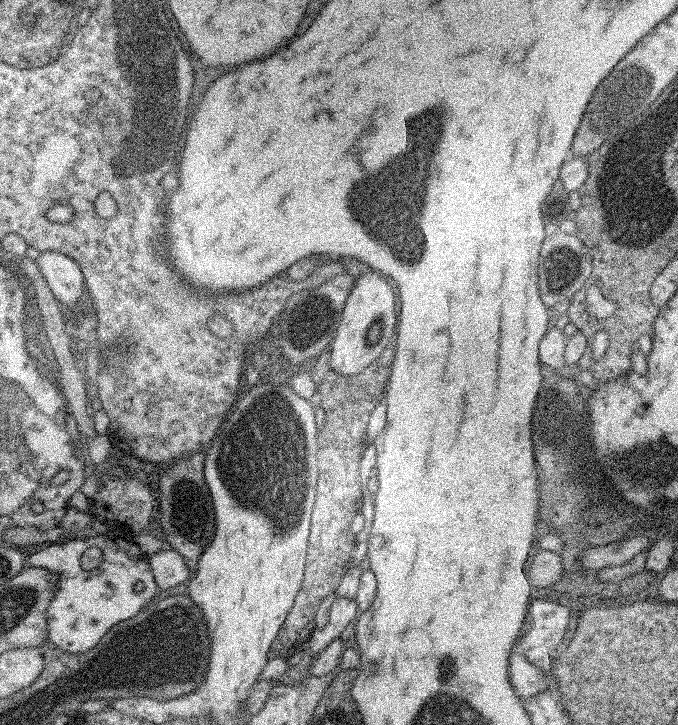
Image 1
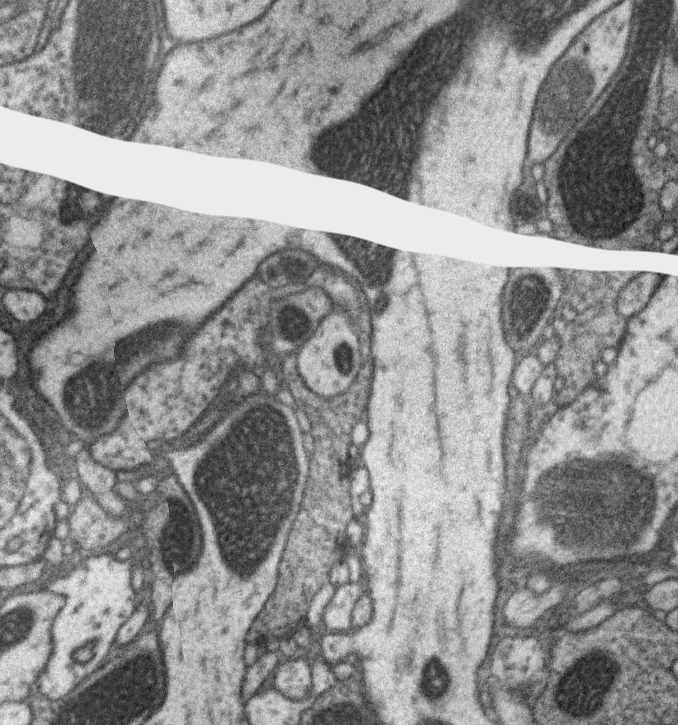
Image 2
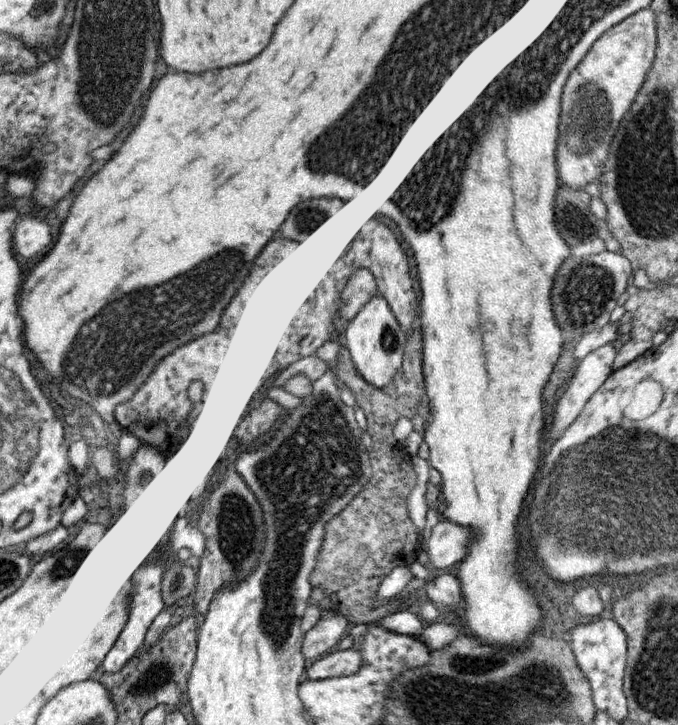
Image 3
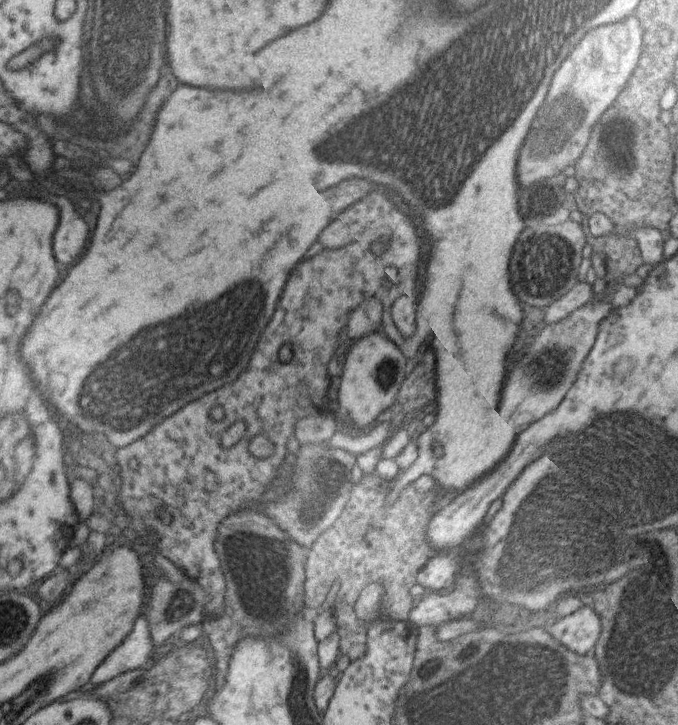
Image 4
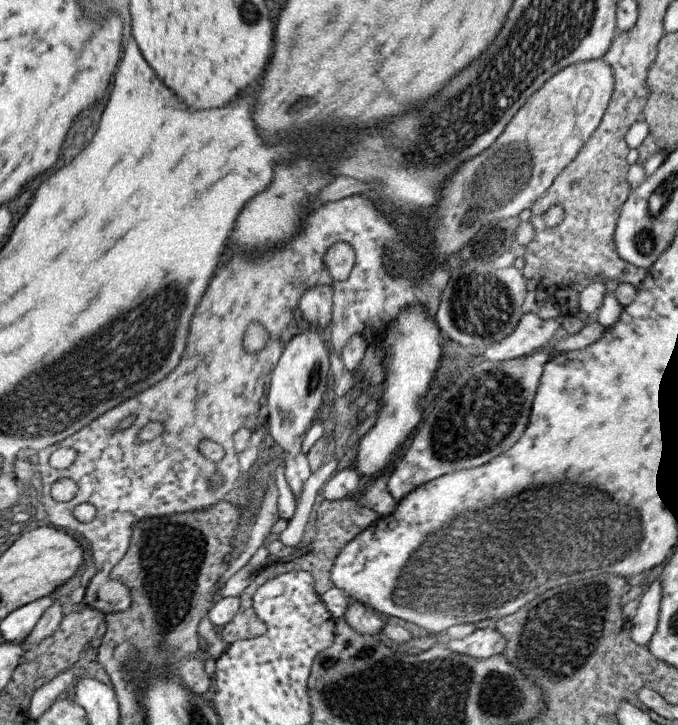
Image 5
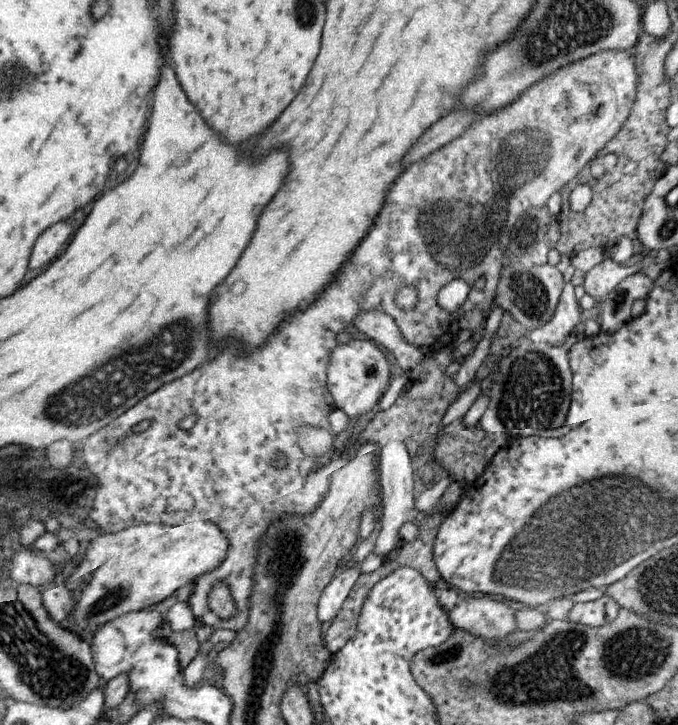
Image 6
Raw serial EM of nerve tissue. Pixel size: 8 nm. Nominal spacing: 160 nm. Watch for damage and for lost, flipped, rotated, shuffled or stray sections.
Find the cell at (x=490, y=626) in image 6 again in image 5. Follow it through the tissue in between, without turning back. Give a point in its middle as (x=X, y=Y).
(x=361, y=620)

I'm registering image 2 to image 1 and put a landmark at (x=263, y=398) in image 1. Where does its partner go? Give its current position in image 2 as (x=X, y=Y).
(x=241, y=389)

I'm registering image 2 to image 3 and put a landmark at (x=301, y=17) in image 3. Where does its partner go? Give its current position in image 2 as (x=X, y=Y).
(x=304, y=2)

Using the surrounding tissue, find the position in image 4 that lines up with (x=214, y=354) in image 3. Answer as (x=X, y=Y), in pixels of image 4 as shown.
(x=232, y=393)

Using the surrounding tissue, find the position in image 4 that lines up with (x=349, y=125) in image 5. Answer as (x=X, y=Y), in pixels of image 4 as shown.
(x=400, y=94)

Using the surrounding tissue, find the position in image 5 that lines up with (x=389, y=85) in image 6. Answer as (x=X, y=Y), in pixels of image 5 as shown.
(x=356, y=119)

